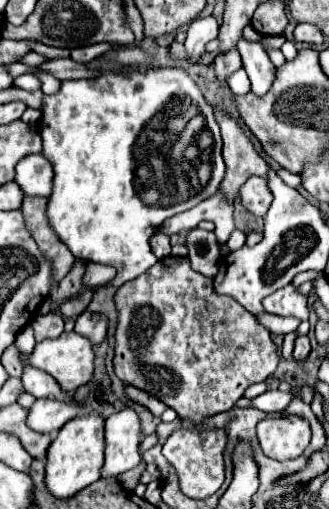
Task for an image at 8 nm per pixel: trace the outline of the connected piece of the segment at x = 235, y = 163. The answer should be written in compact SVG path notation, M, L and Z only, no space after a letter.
M213 106L213 110L221 128L223 158L227 164L227 174L221 182L221 190L227 194L227 198L231 198L231 202L234 202L239 196L241 184L249 176L255 174L267 178L267 162L255 152L251 140L245 136L237 118L231 118L219 106Z

